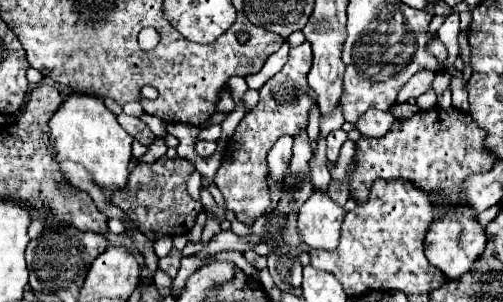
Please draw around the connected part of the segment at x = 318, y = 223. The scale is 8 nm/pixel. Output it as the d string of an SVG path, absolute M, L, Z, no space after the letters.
M314 190L298 212L298 230L302 240L310 248L334 250L338 246L344 216L344 206L332 200L326 190Z

